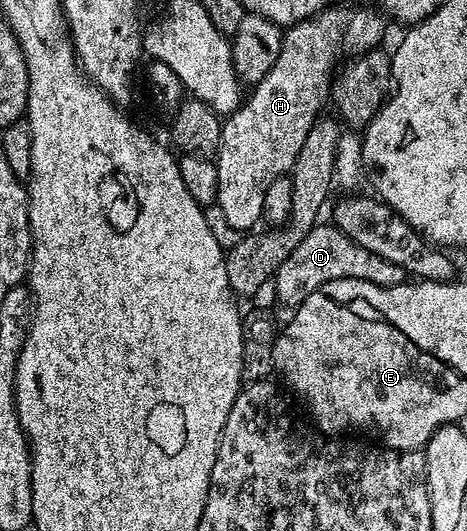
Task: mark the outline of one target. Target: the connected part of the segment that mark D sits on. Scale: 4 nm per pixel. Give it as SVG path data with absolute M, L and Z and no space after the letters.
M320 222L310 229L302 242L298 242L298 246L294 246L290 258L280 262L274 277L276 296L282 303L295 306L310 298L310 294L314 294L318 286L326 286L326 282L342 278L374 282L378 286L394 286L405 283L406 273L402 266L394 266L394 262L386 262L386 258L378 258L378 254L365 250L350 238L346 238L346 234L342 234L342 230L338 230L331 223Z

